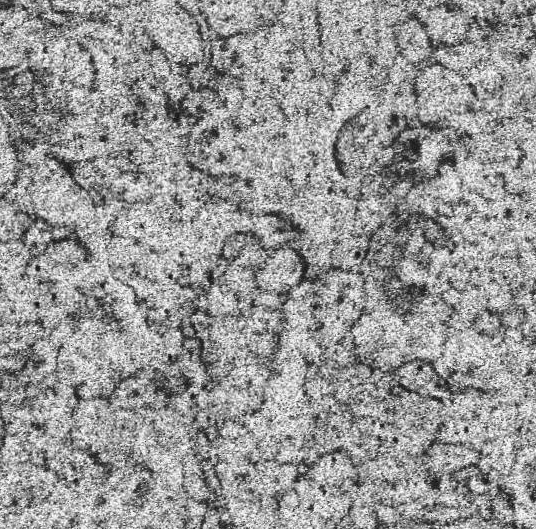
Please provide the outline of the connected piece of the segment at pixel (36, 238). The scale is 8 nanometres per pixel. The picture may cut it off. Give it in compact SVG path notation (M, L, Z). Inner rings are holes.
M34 219L34 223L30 225L30 229L24 233L22 243L24 243L28 255L34 257L34 255L38 255L48 245L48 239L50 239L48 225L44 221L40 221L40 219Z

